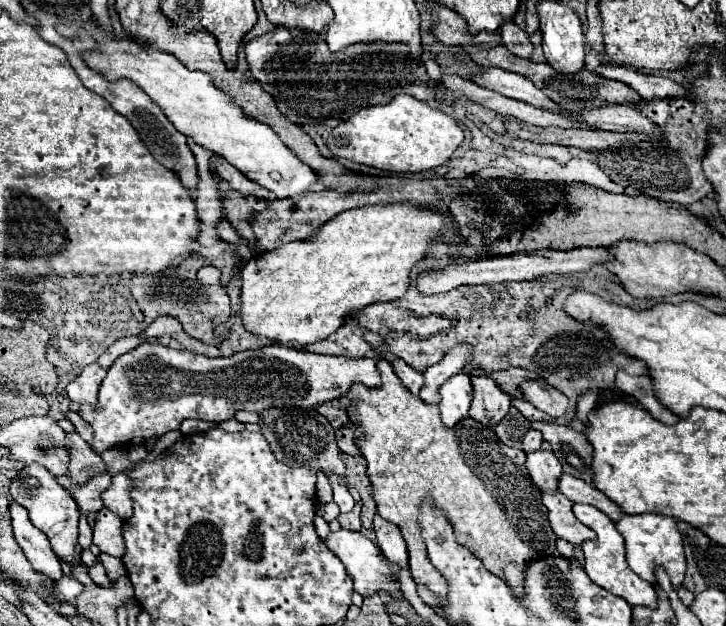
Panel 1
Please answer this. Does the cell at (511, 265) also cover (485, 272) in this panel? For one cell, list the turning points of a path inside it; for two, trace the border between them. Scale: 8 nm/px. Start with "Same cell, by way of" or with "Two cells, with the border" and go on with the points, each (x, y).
Same cell, by way of (493, 274)

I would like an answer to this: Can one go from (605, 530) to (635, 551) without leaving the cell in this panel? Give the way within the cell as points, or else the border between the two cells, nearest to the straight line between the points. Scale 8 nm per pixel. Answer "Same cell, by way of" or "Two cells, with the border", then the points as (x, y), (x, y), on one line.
Two cells, with the border (615, 521), (616, 528), (625, 542), (628, 566), (640, 578), (655, 585)

